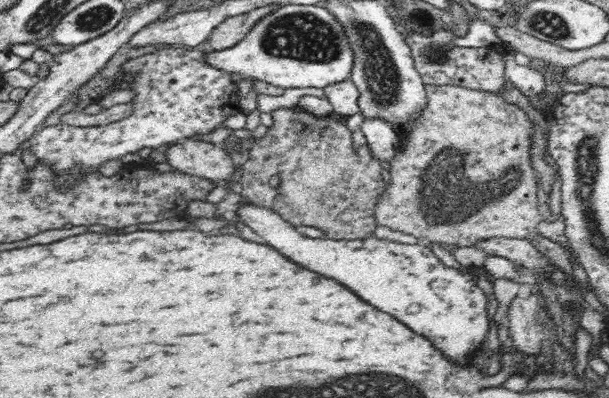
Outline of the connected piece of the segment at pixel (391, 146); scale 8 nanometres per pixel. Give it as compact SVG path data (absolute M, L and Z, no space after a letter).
M365 118L360 129L367 138L371 156L388 161L393 158L400 142L397 141L398 135L392 123L384 118Z

